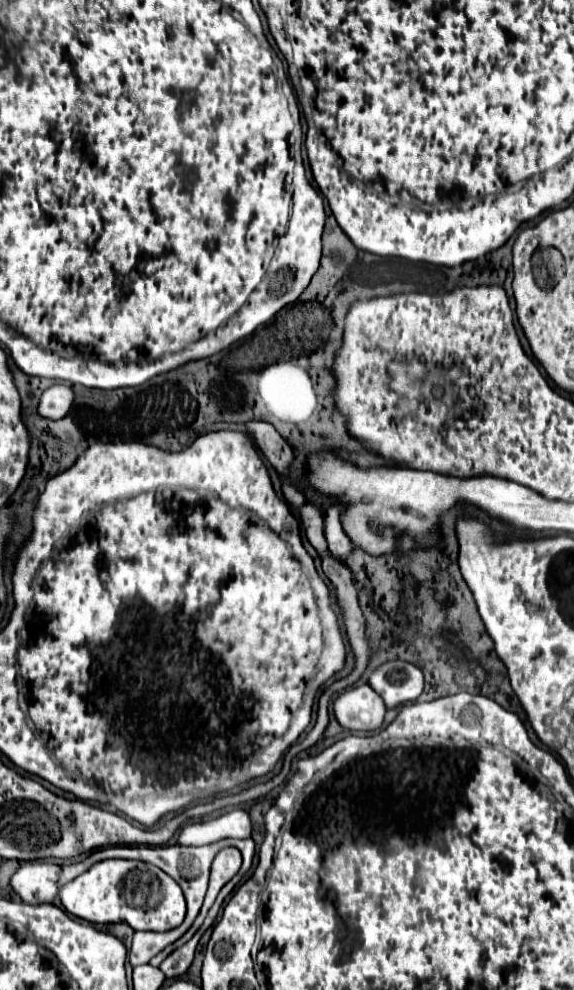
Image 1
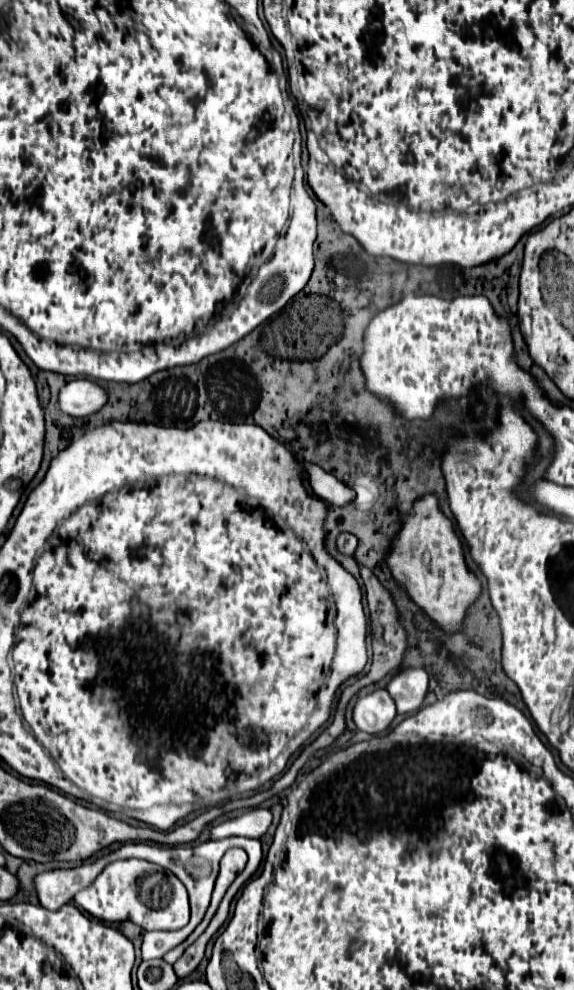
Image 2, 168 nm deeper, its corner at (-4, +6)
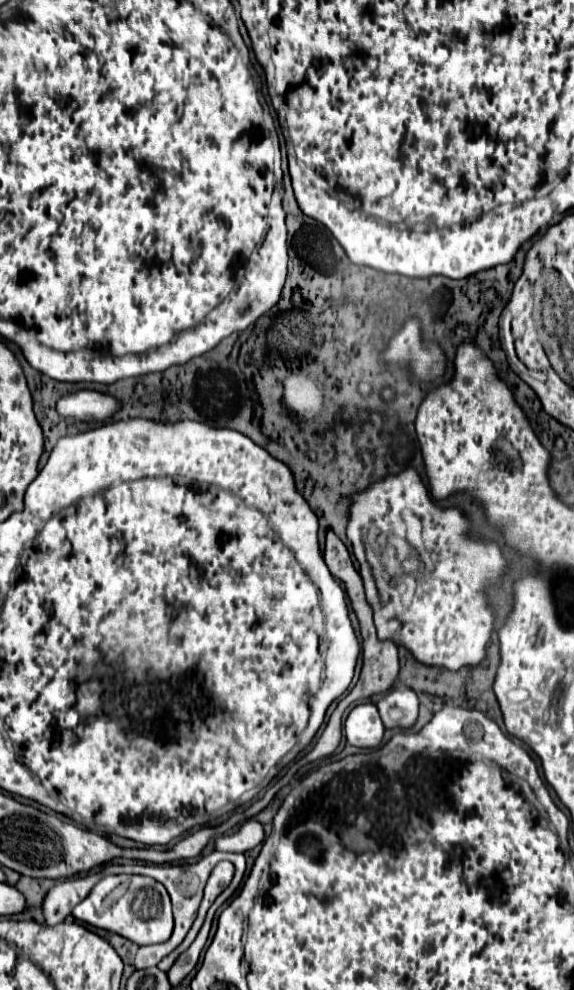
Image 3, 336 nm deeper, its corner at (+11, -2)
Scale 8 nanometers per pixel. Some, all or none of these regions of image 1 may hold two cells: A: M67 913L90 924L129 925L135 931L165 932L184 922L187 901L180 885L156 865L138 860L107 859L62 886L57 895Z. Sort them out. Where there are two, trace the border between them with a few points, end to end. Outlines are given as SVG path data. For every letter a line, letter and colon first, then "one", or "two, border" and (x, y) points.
A: one

